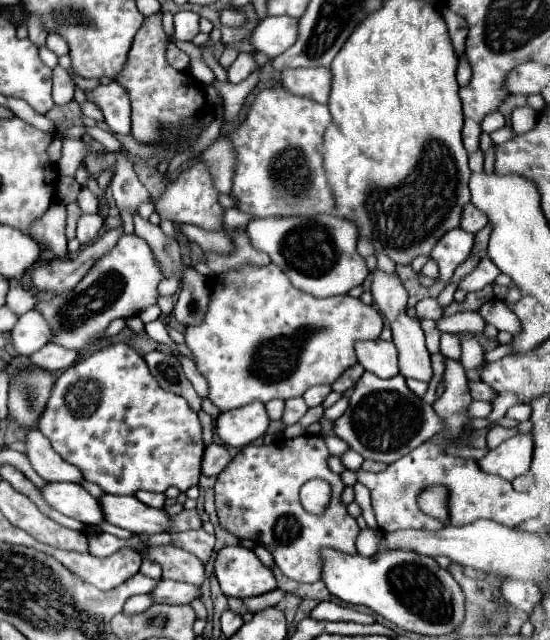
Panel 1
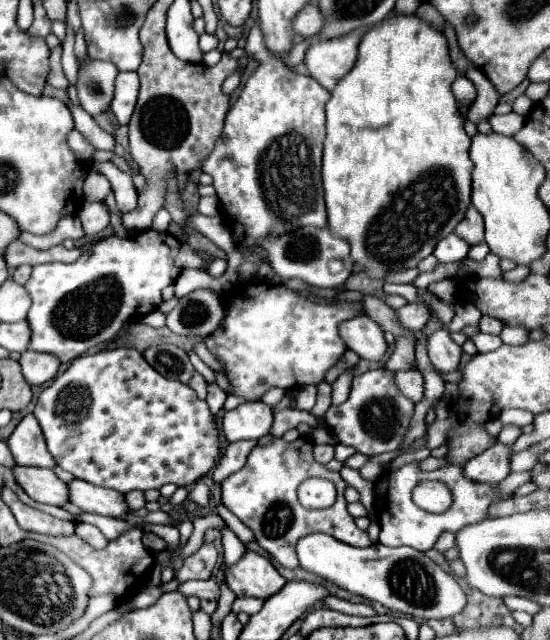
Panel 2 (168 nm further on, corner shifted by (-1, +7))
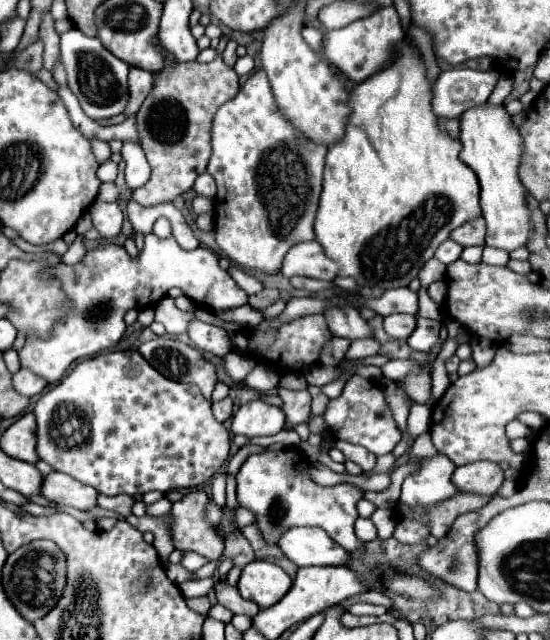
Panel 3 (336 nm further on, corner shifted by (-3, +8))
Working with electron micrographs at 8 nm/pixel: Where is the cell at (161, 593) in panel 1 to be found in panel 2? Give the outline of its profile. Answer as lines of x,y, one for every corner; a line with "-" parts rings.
210,577
206,581
186,581
180,583
178,591
182,595
194,595
198,599
218,599
220,597
220,589
216,585
216,581

